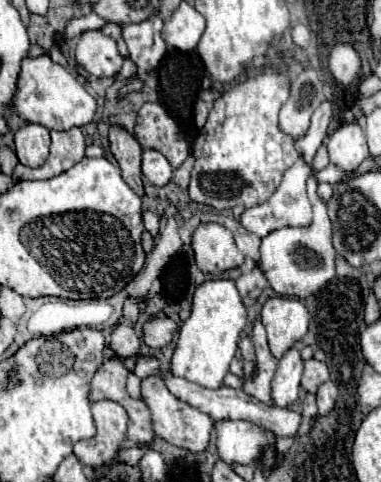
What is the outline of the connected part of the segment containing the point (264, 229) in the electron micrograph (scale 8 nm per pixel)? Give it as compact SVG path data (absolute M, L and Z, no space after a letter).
M297 159L297 163L285 171L285 177L279 185L279 189L261 205L255 205L251 209L245 209L239 217L239 223L253 235L257 237L265 237L269 231L281 227L281 225L295 225L295 227L301 227L301 225L309 225L309 219L311 219L311 203L307 199L307 193L305 193L305 181L307 181L307 175L311 173L311 167L305 167L305 163L301 163L301 159Z

